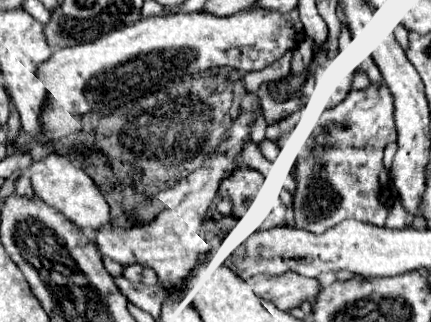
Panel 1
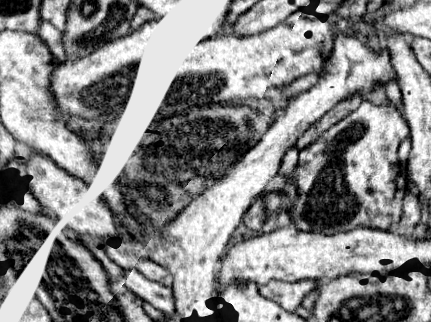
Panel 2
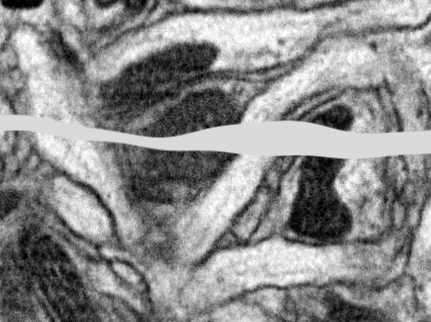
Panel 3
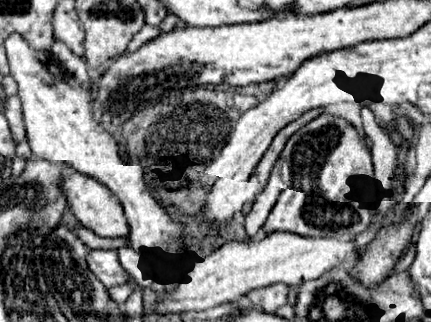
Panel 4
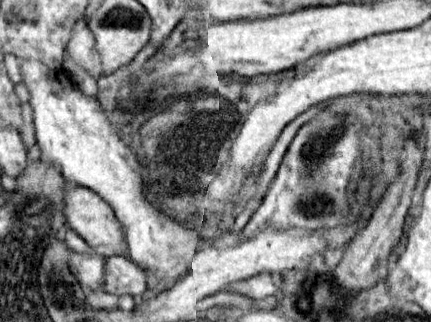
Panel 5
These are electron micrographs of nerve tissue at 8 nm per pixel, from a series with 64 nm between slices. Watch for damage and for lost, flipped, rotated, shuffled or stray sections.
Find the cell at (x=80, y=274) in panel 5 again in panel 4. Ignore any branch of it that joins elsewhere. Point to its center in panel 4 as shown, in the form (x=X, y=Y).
(x=105, y=264)

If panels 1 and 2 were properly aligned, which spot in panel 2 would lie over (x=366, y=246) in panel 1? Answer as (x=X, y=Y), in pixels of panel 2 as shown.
(x=376, y=247)

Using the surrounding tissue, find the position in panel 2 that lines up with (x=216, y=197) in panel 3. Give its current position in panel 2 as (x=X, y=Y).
(x=232, y=188)

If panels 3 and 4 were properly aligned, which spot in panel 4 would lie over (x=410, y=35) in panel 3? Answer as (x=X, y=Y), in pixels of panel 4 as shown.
(x=401, y=45)

